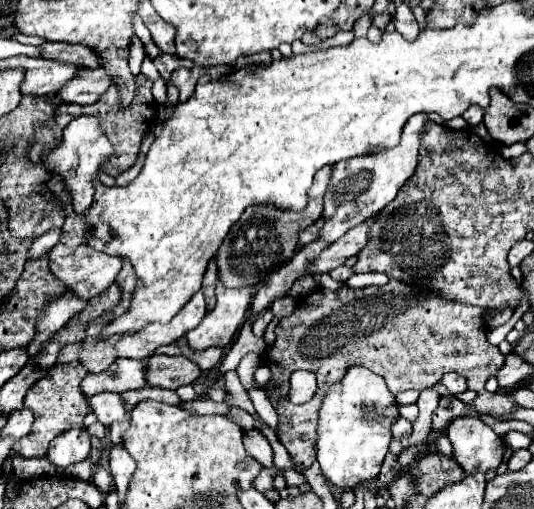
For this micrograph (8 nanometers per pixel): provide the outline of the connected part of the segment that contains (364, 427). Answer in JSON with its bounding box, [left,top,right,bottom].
[315,367,399,489]

